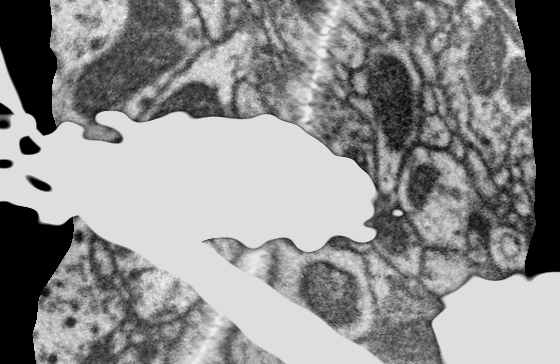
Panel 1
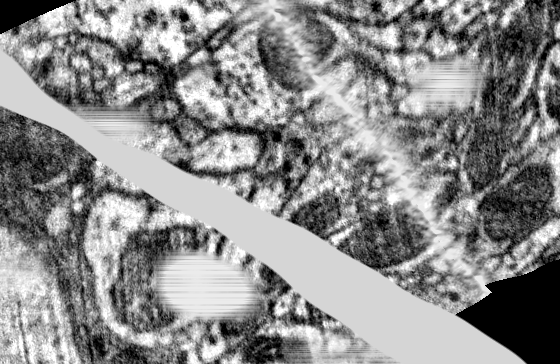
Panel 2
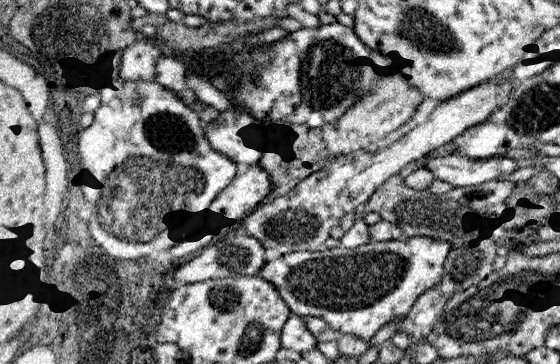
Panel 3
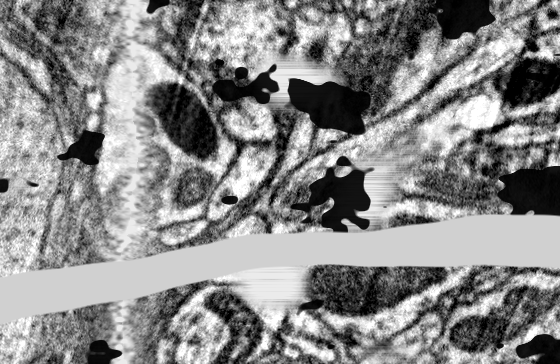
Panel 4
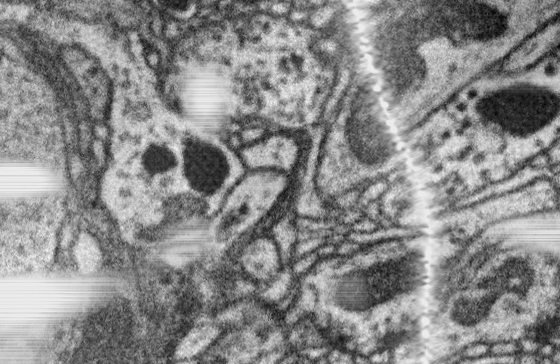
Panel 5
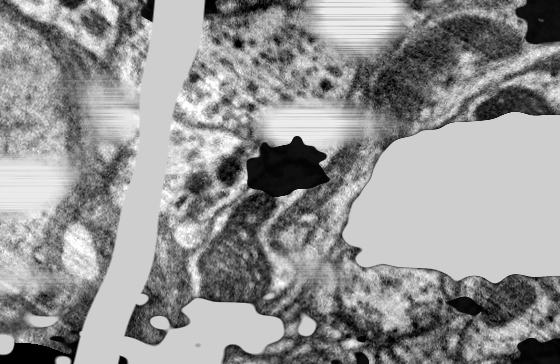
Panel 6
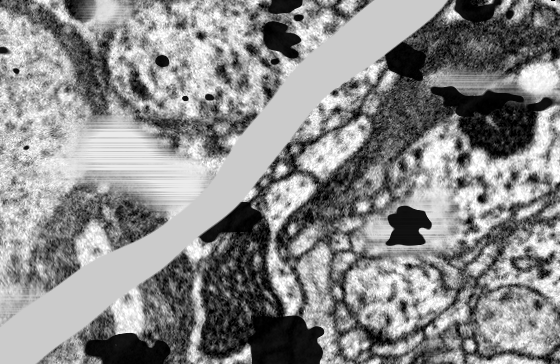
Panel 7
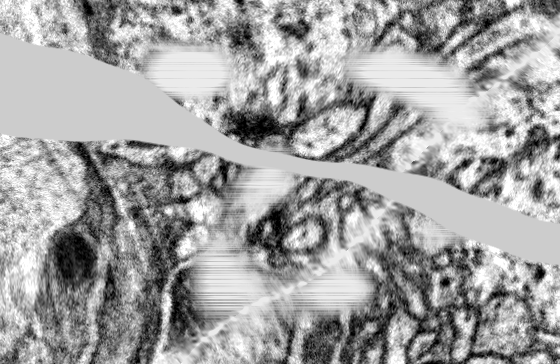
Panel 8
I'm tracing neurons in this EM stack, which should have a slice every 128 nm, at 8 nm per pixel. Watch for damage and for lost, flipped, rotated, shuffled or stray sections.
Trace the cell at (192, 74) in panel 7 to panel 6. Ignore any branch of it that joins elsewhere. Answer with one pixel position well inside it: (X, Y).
(280, 63)

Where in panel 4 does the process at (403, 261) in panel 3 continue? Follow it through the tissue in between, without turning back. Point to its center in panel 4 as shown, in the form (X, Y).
(365, 297)

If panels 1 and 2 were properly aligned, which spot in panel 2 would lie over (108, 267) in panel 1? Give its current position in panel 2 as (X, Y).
(202, 43)

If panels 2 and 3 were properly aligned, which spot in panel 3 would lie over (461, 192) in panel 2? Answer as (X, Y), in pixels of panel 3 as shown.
(434, 280)

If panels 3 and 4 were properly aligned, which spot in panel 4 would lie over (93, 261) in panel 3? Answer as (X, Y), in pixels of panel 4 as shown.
(91, 256)

